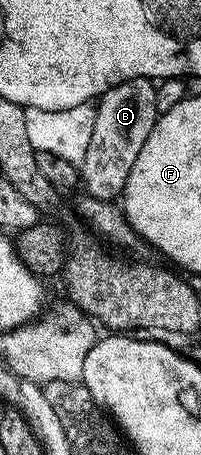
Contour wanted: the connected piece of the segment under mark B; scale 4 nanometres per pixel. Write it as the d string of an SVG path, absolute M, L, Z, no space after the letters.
M147 77L124 81L107 90L95 108L90 146L79 165L80 180L88 196L113 201L124 194L127 175L131 175L131 167L135 167L135 159L157 122L157 85Z

